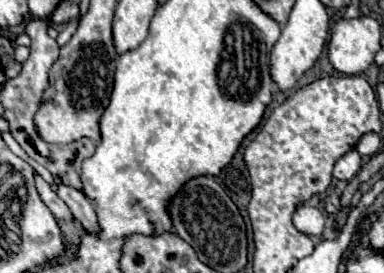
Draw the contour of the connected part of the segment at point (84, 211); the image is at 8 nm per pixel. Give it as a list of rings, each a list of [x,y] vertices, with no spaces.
[[[54,176],[54,180],[56,180],[56,184],[58,184],[58,196],[60,196],[60,198],[66,202],[66,206],[72,210],[74,218],[76,218],[90,234],[98,234],[98,232],[100,232],[100,228],[98,228],[98,218],[96,218],[96,212],[94,212],[90,200],[88,200],[82,192],[78,192],[78,190],[74,190],[74,188],[70,188],[70,186],[62,186],[60,178]]]

